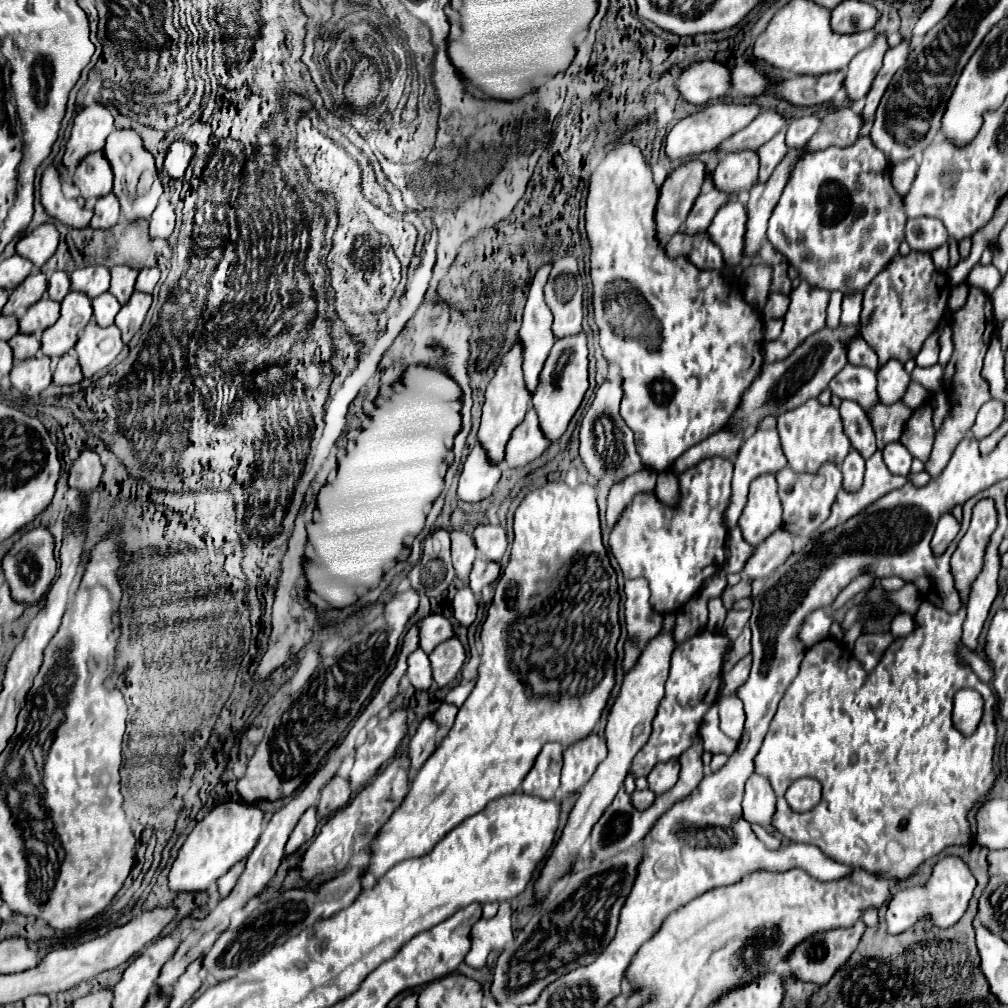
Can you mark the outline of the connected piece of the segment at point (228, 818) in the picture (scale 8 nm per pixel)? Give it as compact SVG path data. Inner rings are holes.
M224 802L218 804L210 814L204 816L202 822L190 832L188 840L178 852L178 858L172 864L168 874L170 890L190 890L200 892L214 884L220 876L224 876L236 862L248 858L252 848L256 846L262 834L262 818L264 812L256 804L246 802Z

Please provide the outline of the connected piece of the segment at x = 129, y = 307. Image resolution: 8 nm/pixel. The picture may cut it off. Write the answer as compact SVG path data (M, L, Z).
M134 292L132 298L128 300L128 304L122 306L122 310L118 312L116 316L116 326L120 328L122 332L122 340L124 344L130 342L130 338L140 330L144 318L146 318L146 312L152 304L152 294L146 294L146 292Z

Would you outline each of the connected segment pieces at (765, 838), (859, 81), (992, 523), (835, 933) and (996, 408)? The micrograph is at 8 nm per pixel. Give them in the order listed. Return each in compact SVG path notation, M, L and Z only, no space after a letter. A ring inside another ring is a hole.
M752 824L752 830L754 830L754 834L764 842L764 846L766 846L768 850L780 850L780 840L774 838L772 834L768 834L760 824Z
M880 32L864 52L858 52L852 58L852 62L848 64L846 82L844 82L850 100L860 100L862 96L868 94L878 70L882 68L882 60L886 52L888 52L888 40L886 40L886 34Z
M980 500L974 506L972 522L964 538L960 540L956 552L952 554L952 574L956 578L956 588L962 600L968 596L968 586L982 568L982 556L990 534L996 528L996 508L992 500Z
M858 920L852 928L836 928L836 930L828 930L828 932L818 932L808 936L806 940L802 940L800 944L794 946L794 950L786 956L786 964L792 972L792 976L800 982L812 982L812 984L826 984L832 974L840 968L840 964L844 964L844 960L848 960L848 956L856 950L856 944L864 932L864 922Z
M992 398L980 408L976 424L972 426L970 432L976 440L980 440L980 438L988 436L990 432L994 432L1002 424L1002 420L1004 420L1004 404L1000 400Z

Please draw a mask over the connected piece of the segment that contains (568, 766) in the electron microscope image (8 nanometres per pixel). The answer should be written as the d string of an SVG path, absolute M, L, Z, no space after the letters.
M588 734L580 742L564 750L564 768L562 768L562 790L572 794L578 792L592 776L596 766L606 756L606 742L596 734Z

